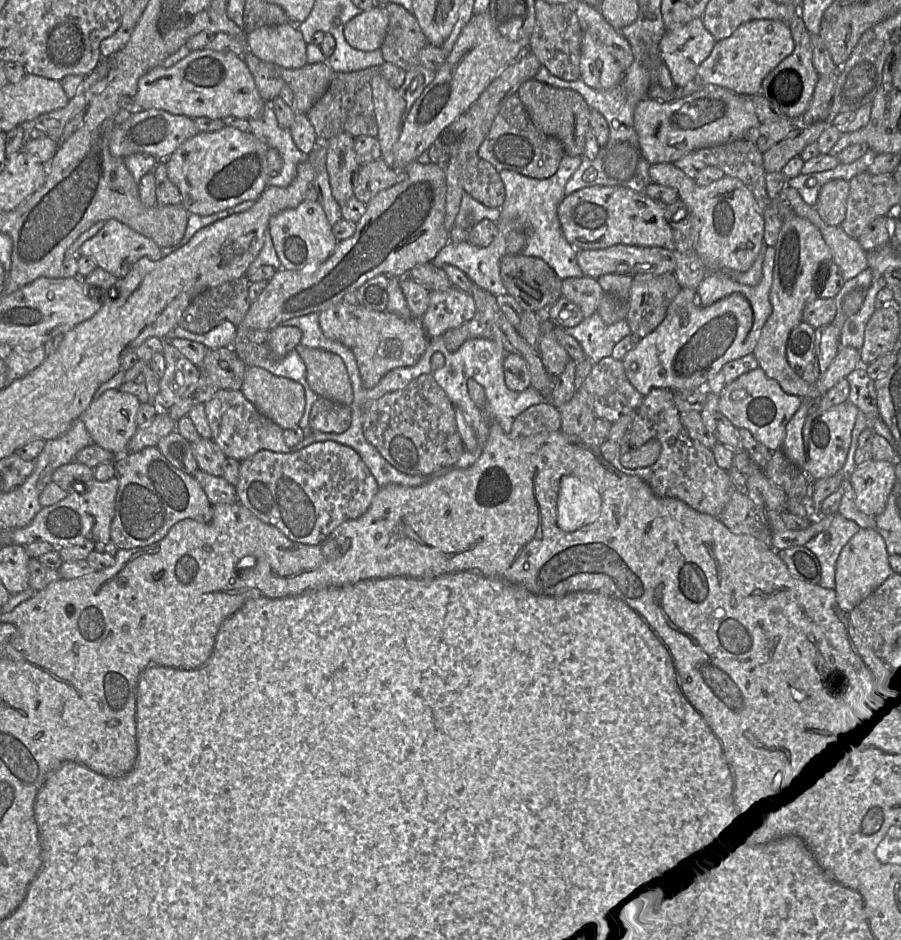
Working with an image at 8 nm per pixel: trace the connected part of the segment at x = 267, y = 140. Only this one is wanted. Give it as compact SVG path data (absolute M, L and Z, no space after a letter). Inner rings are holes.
M267 103L260 119L248 119L250 132L269 148L276 149L283 160L280 173L269 178L267 186L287 187L297 175L298 165L308 160L305 154L295 145L290 129L281 128L270 103Z

